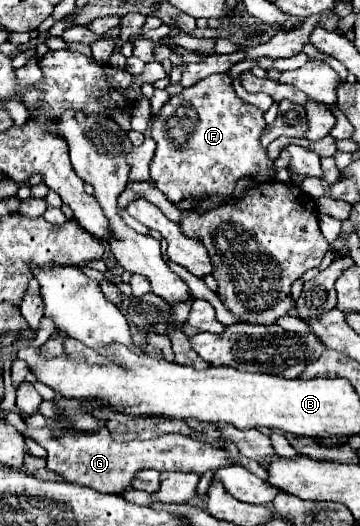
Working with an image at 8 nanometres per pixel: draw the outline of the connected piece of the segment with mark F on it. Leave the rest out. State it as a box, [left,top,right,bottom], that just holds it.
[151,74,273,202]

